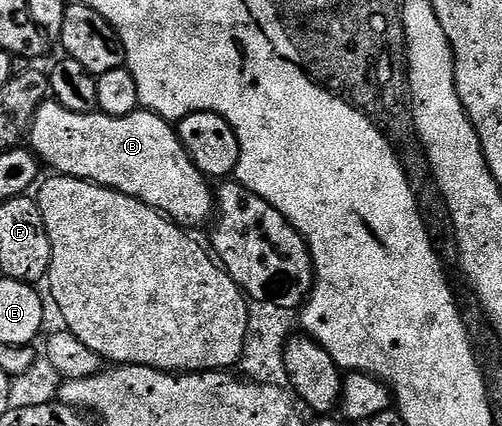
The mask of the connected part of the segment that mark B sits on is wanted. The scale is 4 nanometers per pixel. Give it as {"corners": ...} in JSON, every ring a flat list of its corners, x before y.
{"corners":[[47,99,30,124,28,148,45,168,47,165,55,174,90,181,93,185,102,185,105,189,128,195,152,207,162,216,169,217,174,224,181,225,187,231,194,231,197,225,204,224,206,220,207,224,215,212,216,193,211,182,199,171,196,163,192,163,188,151,184,151,177,128,155,113,135,111,123,117,109,117,101,111,77,113,68,111,68,107,60,107,58,101]]}

